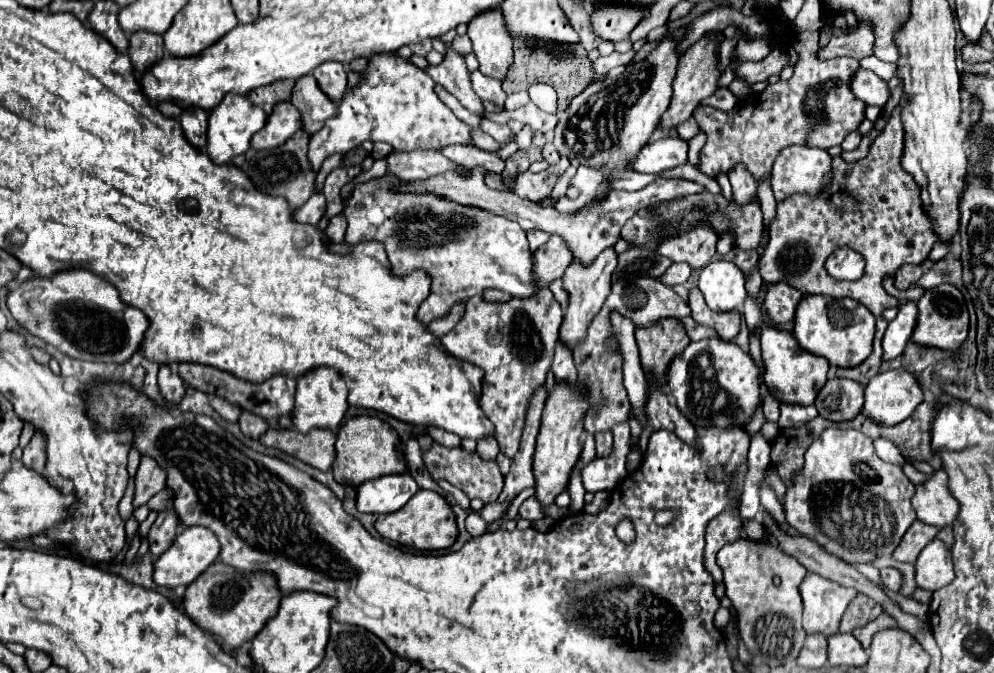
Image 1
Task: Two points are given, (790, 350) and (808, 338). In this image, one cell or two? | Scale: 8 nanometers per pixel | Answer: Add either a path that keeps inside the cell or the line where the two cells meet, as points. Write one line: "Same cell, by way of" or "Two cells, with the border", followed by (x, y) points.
Two cells, with the border (793, 332), (800, 347), (812, 352), (812, 355), (819, 355), (827, 359), (831, 366)

